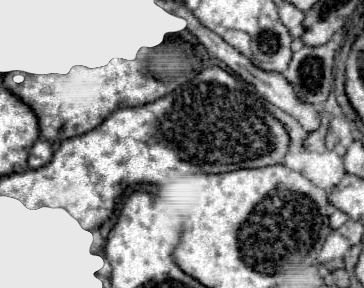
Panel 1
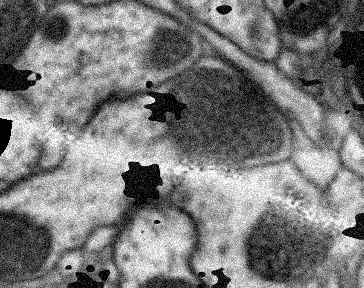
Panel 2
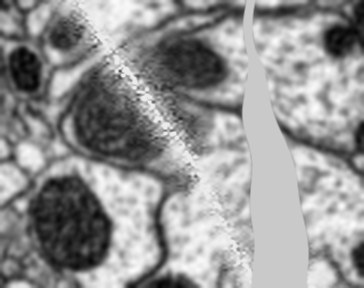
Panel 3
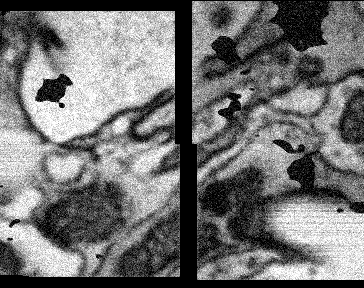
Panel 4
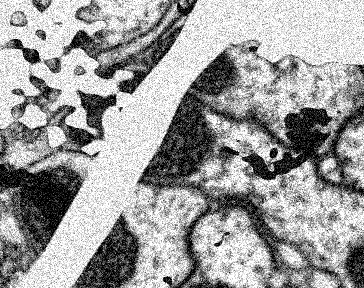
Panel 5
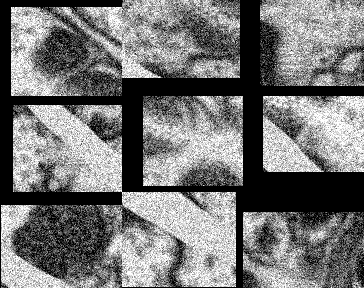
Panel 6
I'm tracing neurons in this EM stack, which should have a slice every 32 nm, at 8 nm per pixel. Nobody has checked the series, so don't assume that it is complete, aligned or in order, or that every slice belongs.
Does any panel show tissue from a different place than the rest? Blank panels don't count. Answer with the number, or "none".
4

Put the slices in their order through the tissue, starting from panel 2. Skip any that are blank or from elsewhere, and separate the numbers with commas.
2, 6, 5, 1, 3

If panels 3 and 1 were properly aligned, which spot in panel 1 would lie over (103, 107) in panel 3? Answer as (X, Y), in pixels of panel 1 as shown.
(234, 118)

